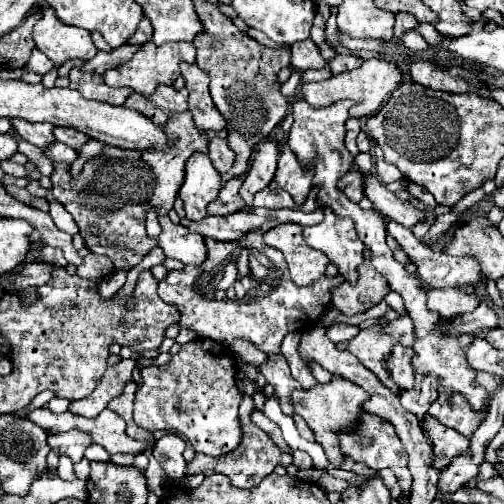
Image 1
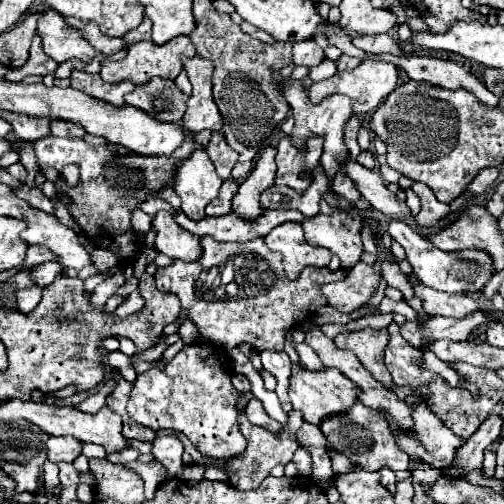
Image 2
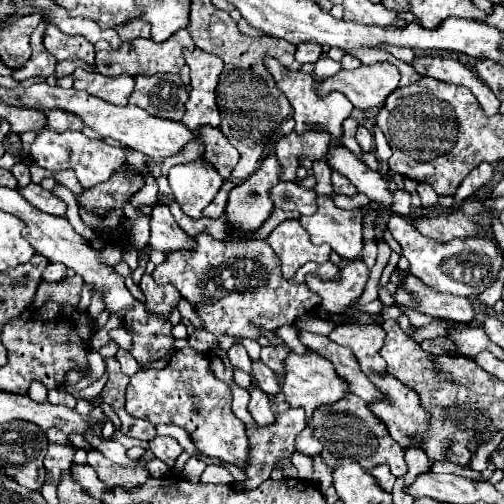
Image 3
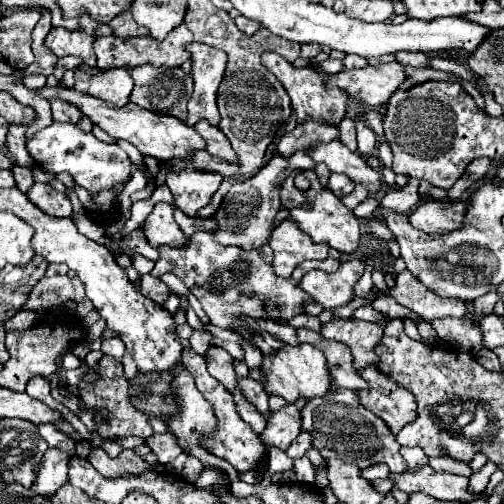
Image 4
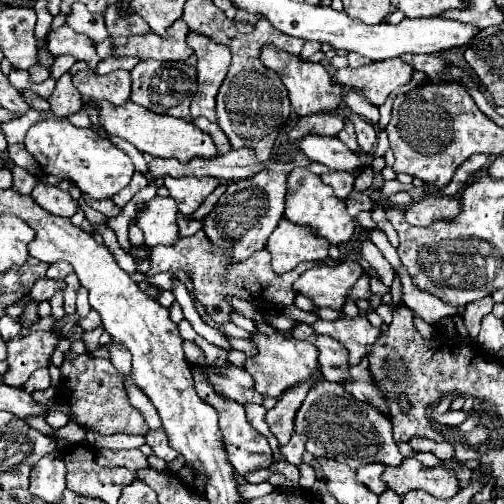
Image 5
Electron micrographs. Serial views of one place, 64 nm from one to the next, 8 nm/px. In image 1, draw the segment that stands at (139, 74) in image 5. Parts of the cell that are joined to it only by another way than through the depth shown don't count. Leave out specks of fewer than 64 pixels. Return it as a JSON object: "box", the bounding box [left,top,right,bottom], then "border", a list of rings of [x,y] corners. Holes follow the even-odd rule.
{"box":[124,84,188,126],"border":[[[160,84],[160,86],[156,86],[156,92],[152,96],[132,92],[126,98],[124,106],[144,112],[144,116],[148,116],[154,124],[162,126],[174,114],[188,110],[188,90],[176,90],[174,86]]]}

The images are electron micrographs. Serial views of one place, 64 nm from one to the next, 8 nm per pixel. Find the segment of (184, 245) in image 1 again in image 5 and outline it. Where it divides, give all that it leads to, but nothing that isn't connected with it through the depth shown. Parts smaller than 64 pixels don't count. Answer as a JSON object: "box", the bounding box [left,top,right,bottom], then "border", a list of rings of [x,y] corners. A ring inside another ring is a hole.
{"box":[136,196,178,246],"border":[[[154,196],[144,208],[138,210],[136,226],[142,228],[146,246],[174,244],[178,240],[176,214],[178,208],[172,196]]]}

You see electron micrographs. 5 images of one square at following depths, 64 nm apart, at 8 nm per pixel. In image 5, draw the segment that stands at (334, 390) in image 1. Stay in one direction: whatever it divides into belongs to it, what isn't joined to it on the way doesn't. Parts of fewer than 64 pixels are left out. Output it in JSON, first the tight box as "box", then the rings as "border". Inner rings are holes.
{"box":[244,322,322,396],"border":[[[264,322],[256,324],[256,332],[252,334],[250,342],[258,348],[258,354],[256,356],[246,356],[244,368],[246,368],[248,374],[252,374],[254,388],[260,394],[280,396],[280,392],[284,392],[284,388],[288,388],[292,384],[298,384],[302,380],[308,380],[310,376],[316,376],[318,380],[322,378],[316,348],[310,342],[296,340],[296,338],[286,338],[282,332],[278,332],[276,328],[272,328],[270,324],[264,324]]]}

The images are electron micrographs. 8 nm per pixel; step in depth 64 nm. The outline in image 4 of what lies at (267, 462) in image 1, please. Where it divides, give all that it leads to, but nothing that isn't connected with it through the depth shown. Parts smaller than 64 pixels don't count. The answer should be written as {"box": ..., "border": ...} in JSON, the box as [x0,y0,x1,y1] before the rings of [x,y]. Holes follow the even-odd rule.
{"box":[260,396,306,450],"border":[[[300,396],[296,402],[286,404],[284,408],[270,412],[266,430],[260,434],[264,444],[278,446],[282,450],[288,448],[288,444],[300,434],[300,410],[304,406],[306,398]]]}

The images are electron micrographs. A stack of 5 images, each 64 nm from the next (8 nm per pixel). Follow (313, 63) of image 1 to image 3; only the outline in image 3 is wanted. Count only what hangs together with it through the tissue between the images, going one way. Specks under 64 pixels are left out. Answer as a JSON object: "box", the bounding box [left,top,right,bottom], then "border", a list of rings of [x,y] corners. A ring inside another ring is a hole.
{"box":[296,44,322,64],"border":[[[298,44],[298,50],[296,50],[296,60],[300,64],[306,64],[306,62],[316,62],[322,54],[322,46],[320,44]]]}

